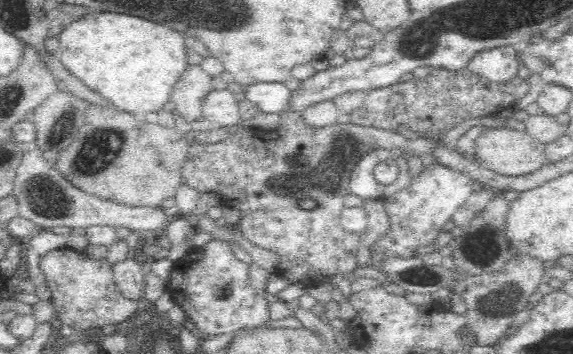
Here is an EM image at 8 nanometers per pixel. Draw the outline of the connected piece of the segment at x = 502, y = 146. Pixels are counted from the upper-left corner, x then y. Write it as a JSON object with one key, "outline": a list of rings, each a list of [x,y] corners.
{"outline":[[[507,125],[484,128],[474,141],[474,160],[481,166],[506,176],[520,176],[536,169],[547,162],[546,143],[531,137],[526,130],[518,131]]]}

